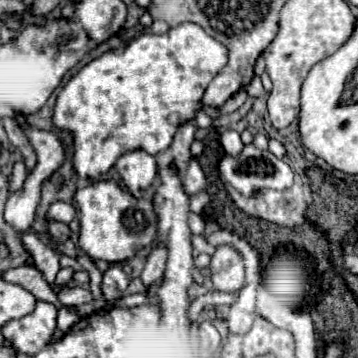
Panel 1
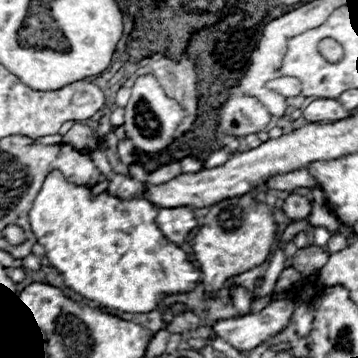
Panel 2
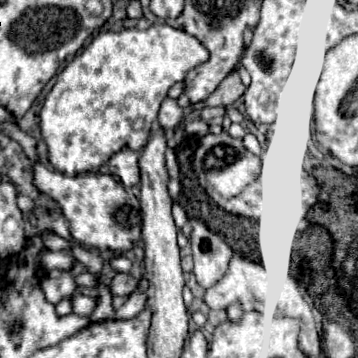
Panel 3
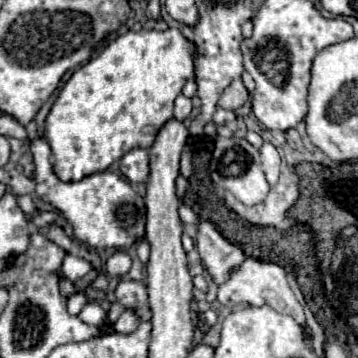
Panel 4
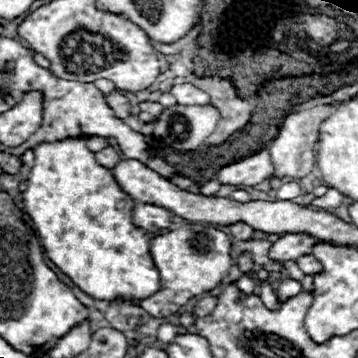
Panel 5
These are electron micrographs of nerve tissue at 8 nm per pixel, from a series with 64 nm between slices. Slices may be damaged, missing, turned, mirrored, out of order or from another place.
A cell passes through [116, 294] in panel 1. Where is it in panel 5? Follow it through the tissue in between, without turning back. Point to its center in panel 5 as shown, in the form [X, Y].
[294, 245]

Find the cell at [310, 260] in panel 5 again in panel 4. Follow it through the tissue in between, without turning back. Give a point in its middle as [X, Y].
[128, 322]

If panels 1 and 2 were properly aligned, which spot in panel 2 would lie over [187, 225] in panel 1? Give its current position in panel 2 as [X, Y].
[223, 165]

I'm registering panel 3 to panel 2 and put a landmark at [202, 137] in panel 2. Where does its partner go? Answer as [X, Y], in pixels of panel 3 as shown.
[199, 206]

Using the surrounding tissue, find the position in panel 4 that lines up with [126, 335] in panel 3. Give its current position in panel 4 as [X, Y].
[126, 343]

